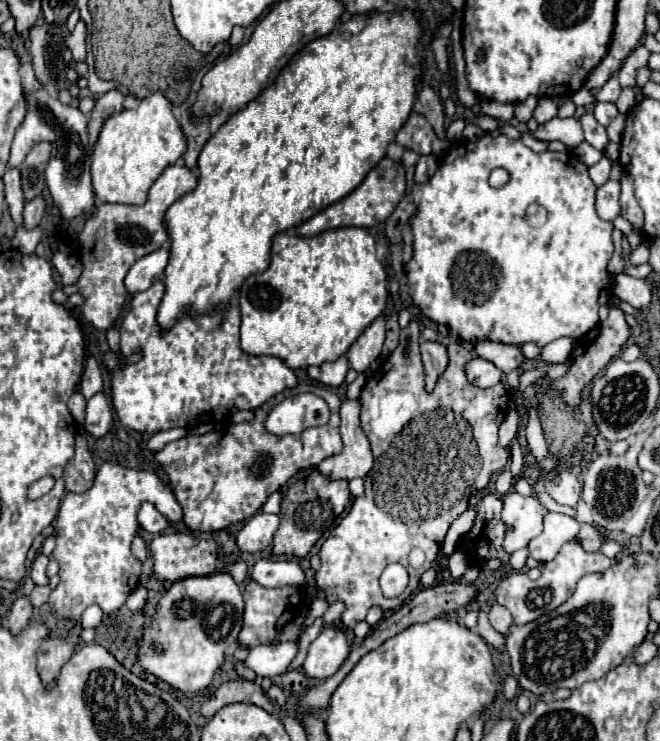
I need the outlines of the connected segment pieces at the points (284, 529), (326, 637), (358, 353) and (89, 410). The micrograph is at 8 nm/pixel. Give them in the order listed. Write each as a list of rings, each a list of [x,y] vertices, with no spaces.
[[[316,469],[300,475],[296,481],[288,485],[284,493],[280,507],[280,527],[274,535],[274,553],[294,557],[308,555],[314,543],[324,533],[324,529],[332,525],[334,517],[338,517],[348,507],[348,503],[350,503],[348,481],[330,481]]]
[[[326,627],[316,641],[312,641],[306,661],[302,665],[304,673],[314,679],[332,677],[350,653],[348,639],[340,627]]]
[[[376,317],[364,329],[364,333],[352,343],[346,357],[348,357],[350,367],[356,373],[366,373],[370,369],[370,365],[378,359],[378,355],[382,351],[382,345],[384,345],[384,333],[386,333],[386,319]]]
[[[96,393],[94,397],[90,397],[88,407],[86,407],[84,429],[94,437],[104,437],[110,431],[112,423],[114,423],[112,409],[110,409],[106,397],[102,393]]]

